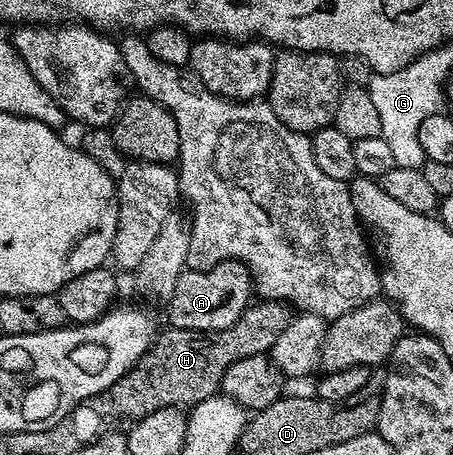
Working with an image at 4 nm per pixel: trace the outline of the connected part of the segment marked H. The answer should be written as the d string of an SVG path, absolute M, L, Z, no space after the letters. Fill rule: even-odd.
M260 300L249 305L244 315L234 324L230 324L230 328L221 330L165 329L165 334L163 331L153 341L152 348L144 355L158 358L162 362L166 356L166 396L156 394L156 396L144 398L144 390L136 390L136 370L140 370L140 366L135 363L108 389L77 405L75 413L77 415L92 414L96 420L95 433L101 435L113 431L116 427L133 426L138 420L145 419L147 415L158 411L159 408L196 406L200 401L218 394L220 381L232 364L248 356L267 355L278 340L278 336L282 336L289 321L290 310L285 303Z

